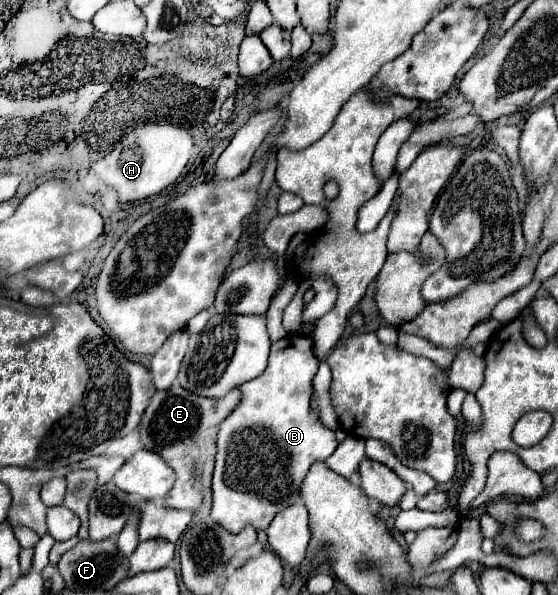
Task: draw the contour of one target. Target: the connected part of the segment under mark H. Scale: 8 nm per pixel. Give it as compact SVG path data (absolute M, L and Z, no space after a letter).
M148 123L130 131L108 157L94 165L94 171L116 189L122 203L132 203L160 193L174 183L192 155L194 141L186 129L172 127L170 123Z

